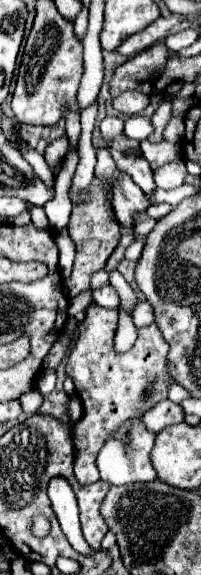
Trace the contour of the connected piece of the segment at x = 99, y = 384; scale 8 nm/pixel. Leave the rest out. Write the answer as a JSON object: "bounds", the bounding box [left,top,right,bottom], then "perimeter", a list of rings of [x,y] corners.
{"bounds":[65,306,175,484],"perimeter":[[[87,306],[85,310],[85,320],[79,324],[79,336],[75,346],[69,352],[69,360],[67,360],[67,368],[65,368],[65,376],[73,380],[75,384],[75,392],[83,402],[83,416],[77,424],[73,424],[71,428],[71,440],[75,446],[75,478],[79,480],[79,484],[93,484],[99,480],[99,470],[97,470],[97,454],[103,448],[103,444],[107,440],[111,440],[113,432],[123,426],[127,420],[133,418],[143,418],[147,410],[151,410],[157,402],[167,398],[169,386],[175,384],[173,376],[169,374],[167,368],[167,354],[169,354],[169,344],[165,342],[165,338],[161,336],[157,326],[145,326],[139,328],[139,336],[137,342],[133,344],[133,348],[125,354],[119,354],[115,350],[115,330],[117,330],[117,312],[115,310],[107,310],[101,306]]]}

